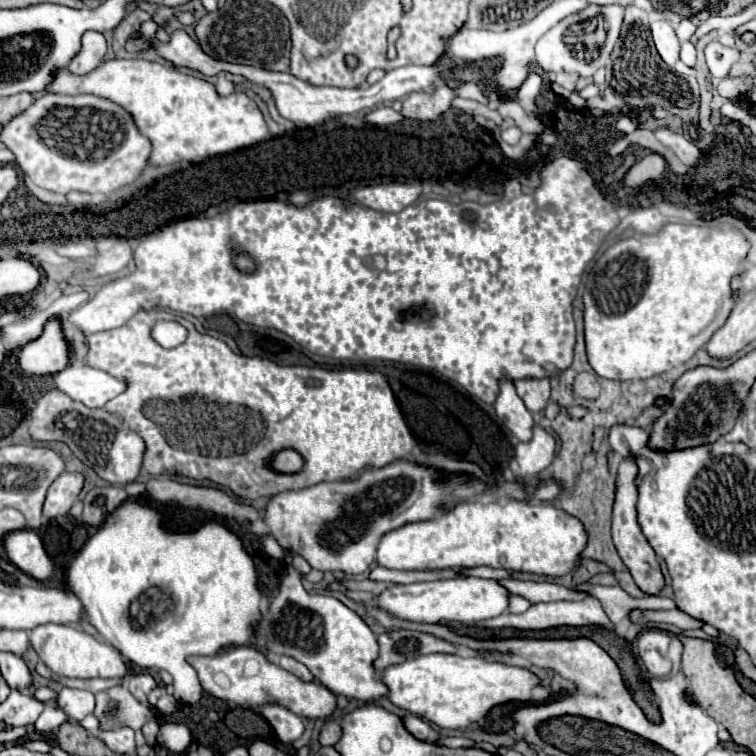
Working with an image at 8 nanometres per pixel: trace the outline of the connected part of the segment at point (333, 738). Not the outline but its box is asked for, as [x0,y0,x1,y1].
[318,720,342,746]

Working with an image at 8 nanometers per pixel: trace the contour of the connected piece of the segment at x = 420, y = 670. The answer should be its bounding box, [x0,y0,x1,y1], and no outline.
[380,654,540,728]

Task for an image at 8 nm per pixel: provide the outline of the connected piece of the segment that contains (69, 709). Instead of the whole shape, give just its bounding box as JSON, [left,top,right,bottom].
[56,688,96,720]

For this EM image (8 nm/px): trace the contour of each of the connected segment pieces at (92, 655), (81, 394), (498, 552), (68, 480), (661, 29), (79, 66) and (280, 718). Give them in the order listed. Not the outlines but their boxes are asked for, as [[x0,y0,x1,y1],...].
[[30,624,128,678],[54,364,126,408],[376,500,586,576],[42,472,84,518],[650,20,680,66],[68,32,106,76],[262,704,304,744]]

